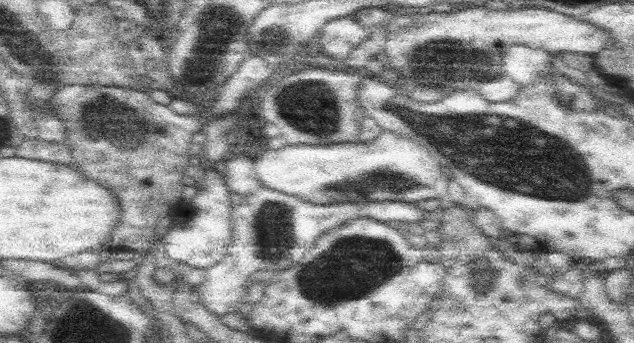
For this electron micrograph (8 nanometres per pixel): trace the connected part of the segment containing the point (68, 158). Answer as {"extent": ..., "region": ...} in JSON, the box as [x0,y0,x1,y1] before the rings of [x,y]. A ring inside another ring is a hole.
{"extent":[17,140,74,165],"region":[[[24,140],[17,148],[19,157],[55,162],[58,164],[72,165],[74,157],[71,156],[71,148],[66,141],[60,143],[43,142],[42,140]]]}

